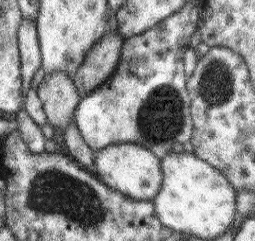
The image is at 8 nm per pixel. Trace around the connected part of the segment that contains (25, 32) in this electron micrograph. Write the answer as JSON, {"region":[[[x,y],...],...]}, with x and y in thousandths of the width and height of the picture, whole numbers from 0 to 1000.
{"region":[[[86,66],[86,91],[71,108],[71,199],[78,199],[78,249],[86,249],[86,390],[102,407],[102,373],[118,365],[118,332],[133,299],[165,274],[165,224],[157,224],[157,166],[149,166],[149,116],[125,75]]]}

